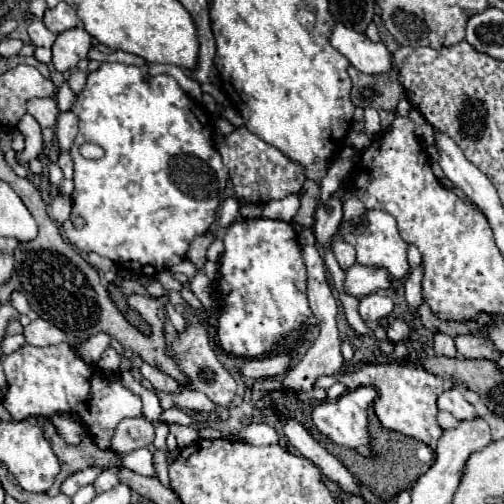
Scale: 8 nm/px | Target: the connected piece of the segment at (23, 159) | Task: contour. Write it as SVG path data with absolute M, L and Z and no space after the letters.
M24 114L20 124L18 124L18 130L24 132L26 136L26 148L22 150L22 154L18 156L18 162L20 164L28 164L32 158L36 158L42 150L42 128L40 124L36 122L34 116L30 114Z

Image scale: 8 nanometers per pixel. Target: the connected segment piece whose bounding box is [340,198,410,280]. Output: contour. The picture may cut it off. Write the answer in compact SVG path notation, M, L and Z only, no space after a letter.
M348 198L344 202L344 222L340 226L340 236L350 242L354 248L356 248L356 260L358 264L364 264L364 266L374 266L374 268L384 268L388 270L390 278L404 278L410 270L408 266L408 260L406 260L406 250L408 250L408 244L400 238L398 234L398 228L396 228L396 220L382 212L382 210L368 210L368 226L354 226L350 224L350 220L354 216L362 216L364 212L364 204L356 198Z

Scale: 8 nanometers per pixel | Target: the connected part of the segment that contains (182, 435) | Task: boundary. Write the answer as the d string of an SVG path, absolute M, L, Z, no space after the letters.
M170 424L170 434L176 436L178 440L178 448L184 448L192 442L196 442L200 436L198 436L198 430L196 428L190 428L190 426L180 426L180 424Z

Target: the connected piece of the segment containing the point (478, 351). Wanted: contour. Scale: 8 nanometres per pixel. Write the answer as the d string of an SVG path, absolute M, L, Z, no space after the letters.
M460 334L454 338L454 344L456 344L456 352L464 358L496 360L500 356L500 352L494 352L494 348L486 344L486 336L482 334Z

